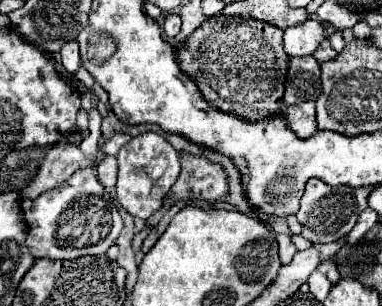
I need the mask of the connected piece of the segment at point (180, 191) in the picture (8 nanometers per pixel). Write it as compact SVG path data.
M181 150L181 174L163 204L177 200L221 200L229 192L229 178L221 164L211 162L203 154Z

